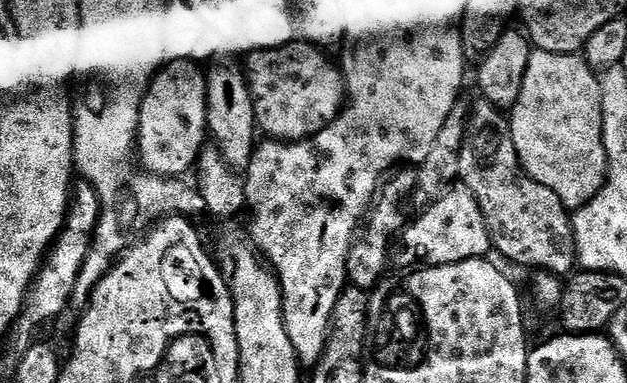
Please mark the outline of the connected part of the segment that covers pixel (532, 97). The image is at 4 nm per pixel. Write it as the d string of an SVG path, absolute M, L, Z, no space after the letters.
M535 49L530 55L528 68L524 72L524 88L520 88L520 100L514 105L514 109L509 111L508 121L510 123L510 135L516 144L516 152L523 168L526 169L530 177L535 178L540 184L544 184L544 188L552 188L552 192L556 192L556 196L560 196L560 200L567 210L576 211L581 206L589 204L596 197L600 192L600 188L606 182L607 168L606 149L602 139L602 133L604 132L604 124L602 123L602 84L599 75L586 63L585 57L581 53L557 54L556 52L544 52Z

